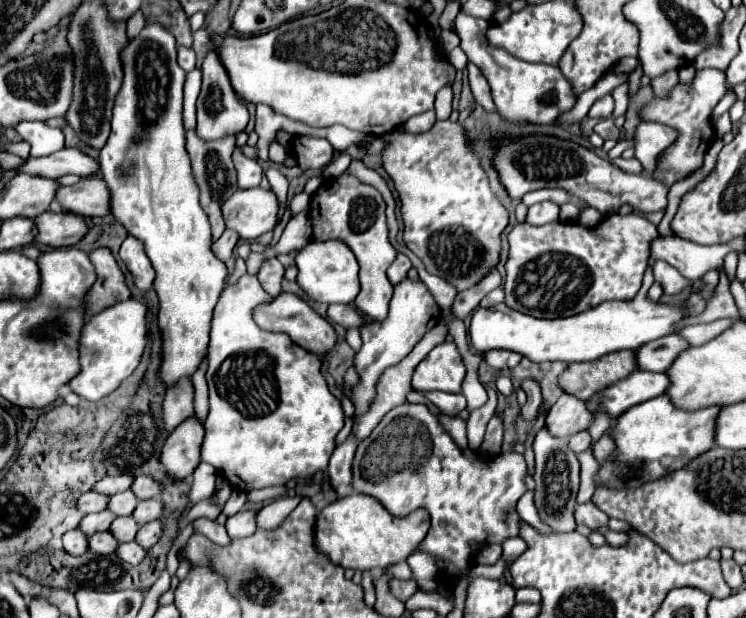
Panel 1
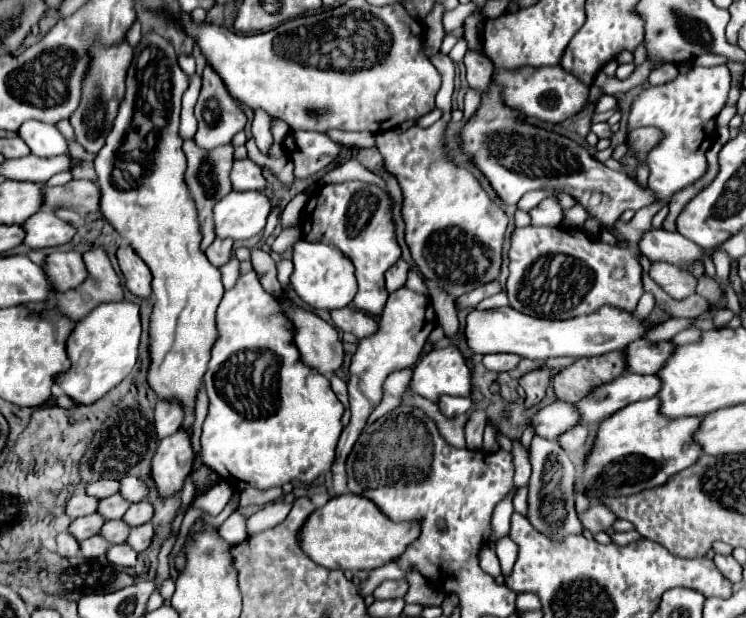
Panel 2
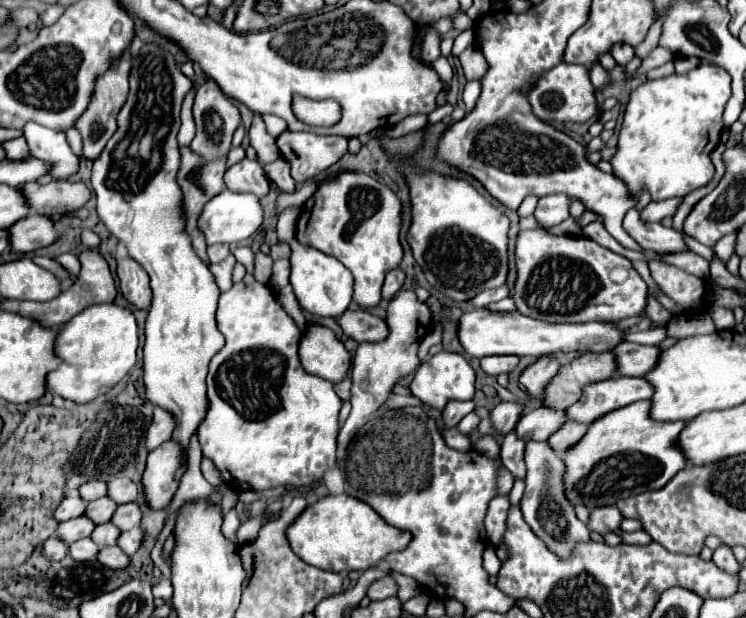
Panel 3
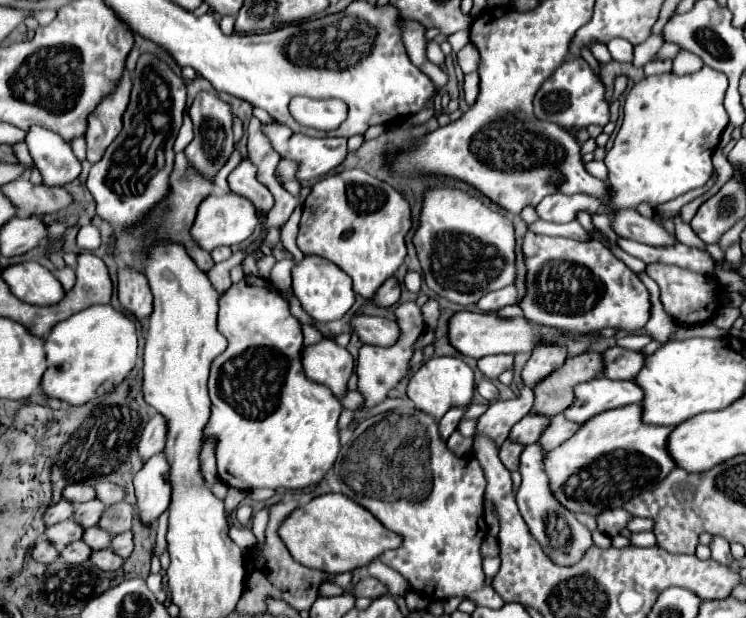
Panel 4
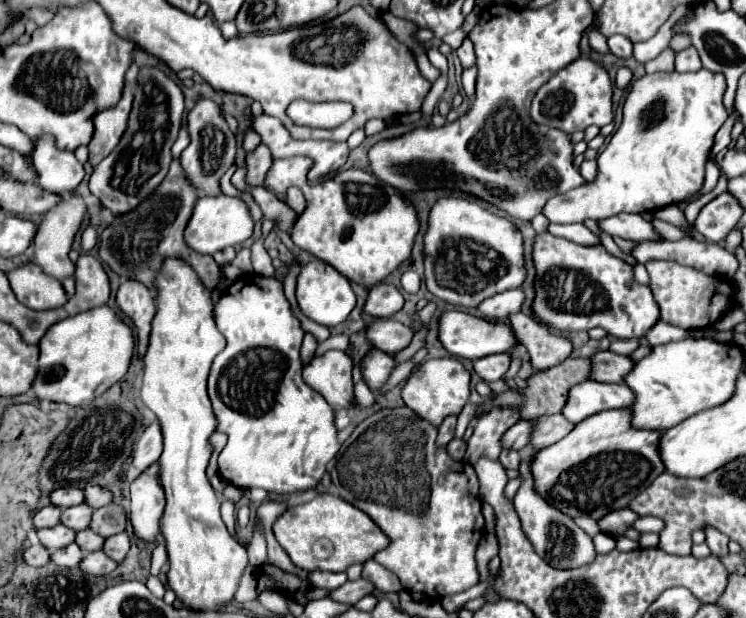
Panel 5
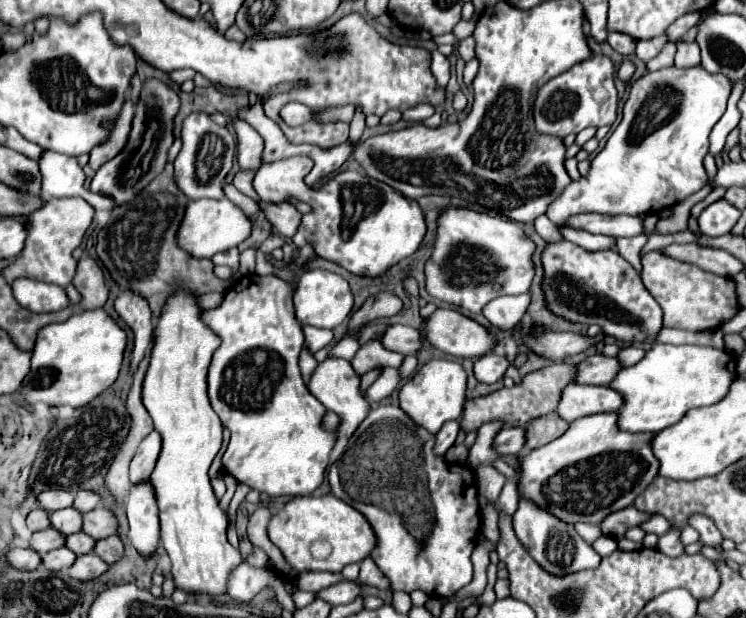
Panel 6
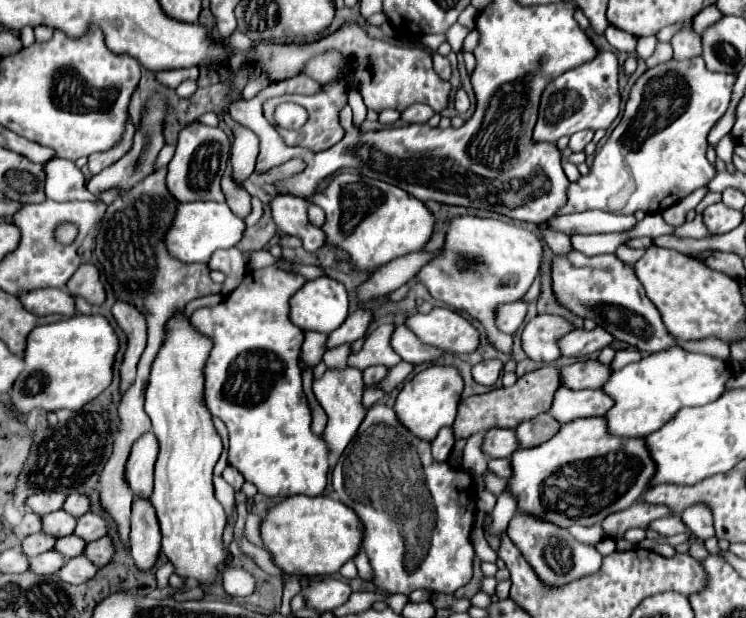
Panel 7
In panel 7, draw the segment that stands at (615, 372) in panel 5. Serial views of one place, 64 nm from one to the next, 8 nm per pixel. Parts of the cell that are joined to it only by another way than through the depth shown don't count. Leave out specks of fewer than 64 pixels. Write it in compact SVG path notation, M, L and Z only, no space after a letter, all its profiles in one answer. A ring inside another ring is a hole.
M596 360L576 362L572 366L560 368L560 378L564 388L584 390L584 388L600 388L610 376L610 366L604 366Z

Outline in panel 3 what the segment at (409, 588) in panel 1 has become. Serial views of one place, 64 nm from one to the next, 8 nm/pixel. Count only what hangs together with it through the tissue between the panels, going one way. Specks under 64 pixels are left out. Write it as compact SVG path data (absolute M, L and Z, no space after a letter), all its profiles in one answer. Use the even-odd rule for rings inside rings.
M380 578L380 580L374 580L370 586L368 586L368 598L370 600L384 600L384 598L390 598L390 596L396 596L396 582L392 578Z

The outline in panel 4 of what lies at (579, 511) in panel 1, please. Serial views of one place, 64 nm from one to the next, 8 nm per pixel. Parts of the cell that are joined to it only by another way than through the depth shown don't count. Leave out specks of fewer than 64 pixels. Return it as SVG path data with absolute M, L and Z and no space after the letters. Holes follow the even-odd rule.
M616 508L616 510L602 512L596 518L596 522L598 522L598 530L602 534L608 534L612 538L612 536L618 536L626 528L626 524L630 522L630 518L632 516L628 512L624 512L624 508Z

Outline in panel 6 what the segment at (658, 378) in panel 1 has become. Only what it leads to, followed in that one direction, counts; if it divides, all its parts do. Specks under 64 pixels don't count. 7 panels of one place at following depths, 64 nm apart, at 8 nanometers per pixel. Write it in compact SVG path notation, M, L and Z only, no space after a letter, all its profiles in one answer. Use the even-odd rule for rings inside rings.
M568 384L562 390L562 398L558 402L556 414L572 422L582 416L600 414L600 412L614 412L620 408L622 398L618 392L614 392L608 386L580 386L580 384Z

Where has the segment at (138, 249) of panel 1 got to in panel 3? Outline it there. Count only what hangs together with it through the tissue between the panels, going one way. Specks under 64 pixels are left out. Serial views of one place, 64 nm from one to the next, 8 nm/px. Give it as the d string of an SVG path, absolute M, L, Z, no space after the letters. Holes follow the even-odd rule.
M120 258L116 274L120 278L120 292L126 302L138 310L150 308L152 290L148 286L148 274L140 268L140 264L136 264L132 258Z

